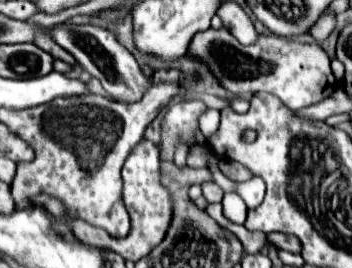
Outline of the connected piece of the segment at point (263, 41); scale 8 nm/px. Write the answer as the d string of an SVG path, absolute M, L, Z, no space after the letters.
M208 28L192 38L188 56L206 64L210 72L220 80L222 88L226 88L234 96L268 92L278 96L290 110L316 104L336 90L336 78L330 70L330 58L318 44L300 44L272 34L260 36L252 46L242 46L226 28Z

